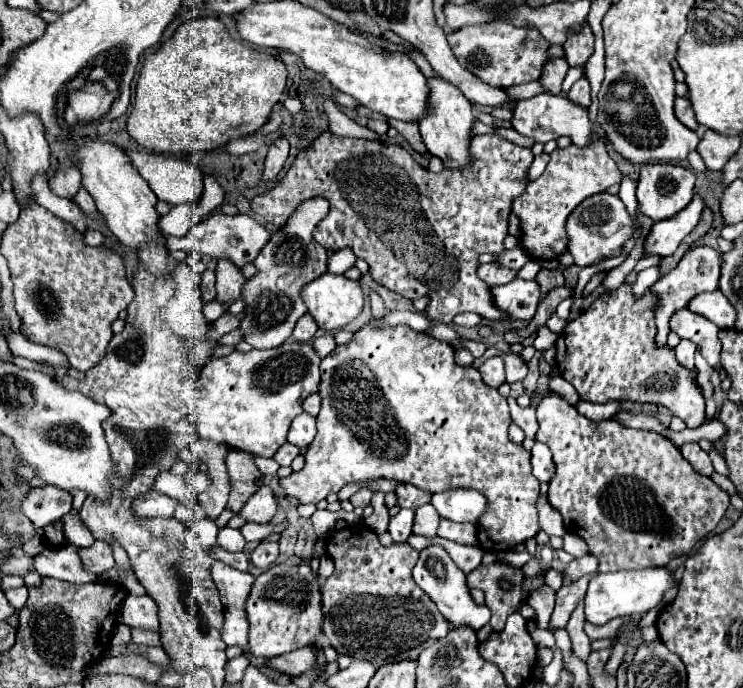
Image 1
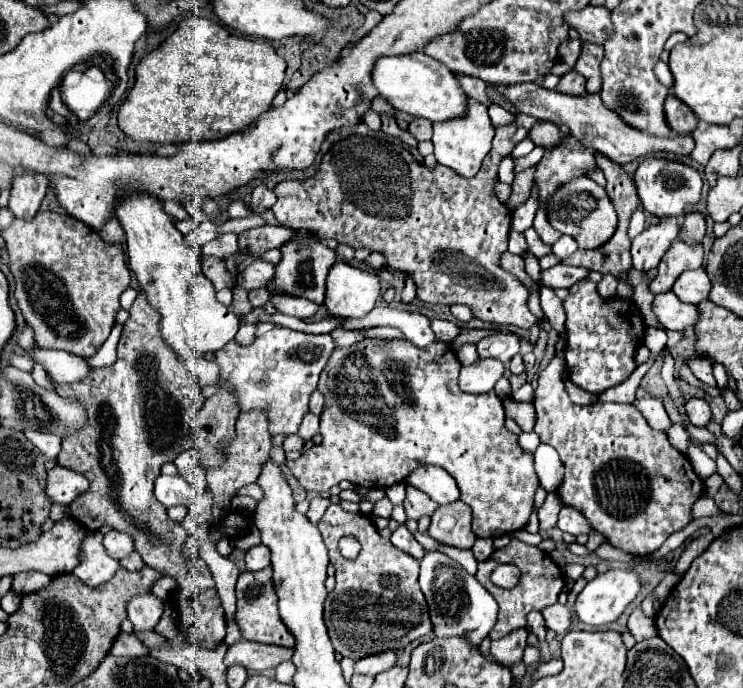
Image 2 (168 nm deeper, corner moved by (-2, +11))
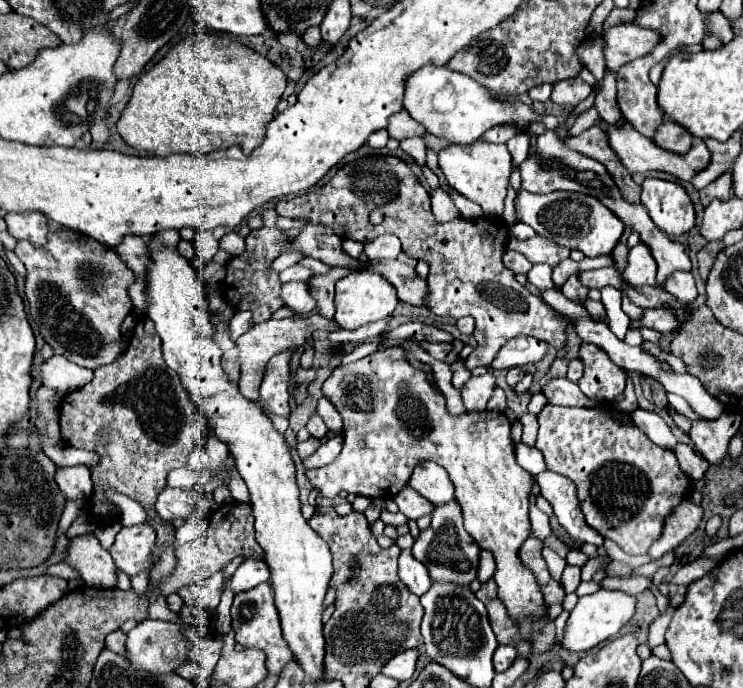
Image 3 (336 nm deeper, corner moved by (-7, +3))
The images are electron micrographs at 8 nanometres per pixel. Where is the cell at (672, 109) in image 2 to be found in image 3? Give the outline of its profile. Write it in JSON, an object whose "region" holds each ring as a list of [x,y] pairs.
{"region":[[[671,120],[663,122],[659,126],[653,140],[657,146],[667,148],[667,150],[677,152],[677,154],[685,154],[693,144],[693,136],[689,132],[683,132],[683,128],[679,128],[679,124],[671,124]]]}

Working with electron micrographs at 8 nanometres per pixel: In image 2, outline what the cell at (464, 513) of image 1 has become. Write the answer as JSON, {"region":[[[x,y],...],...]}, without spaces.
{"region":[[[420,466],[416,468],[406,480],[406,486],[414,486],[418,490],[422,490],[424,494],[428,494],[436,504],[450,504],[456,502],[458,496],[458,486],[454,484],[454,478],[438,468],[438,466]]]}

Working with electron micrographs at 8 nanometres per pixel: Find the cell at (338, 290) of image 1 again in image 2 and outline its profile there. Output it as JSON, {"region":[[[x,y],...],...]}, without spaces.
{"region":[[[336,262],[328,274],[324,306],[338,318],[362,318],[380,298],[380,280],[376,274],[356,270],[346,262]]]}

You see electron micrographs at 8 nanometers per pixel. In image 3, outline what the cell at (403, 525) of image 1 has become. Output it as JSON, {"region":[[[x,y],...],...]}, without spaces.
{"region":[[[403,550],[399,556],[399,578],[417,596],[425,594],[431,586],[431,576],[427,576],[427,568],[423,568],[423,564],[419,564],[419,560],[411,556],[411,550]]]}

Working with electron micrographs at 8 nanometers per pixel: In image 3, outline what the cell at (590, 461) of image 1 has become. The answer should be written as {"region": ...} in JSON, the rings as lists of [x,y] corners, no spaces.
{"region":[[[547,404],[539,412],[539,436],[537,448],[545,456],[549,470],[559,472],[575,482],[581,510],[591,528],[603,538],[613,540],[619,548],[633,556],[645,556],[655,540],[663,534],[665,518],[691,494],[691,478],[681,472],[673,450],[655,446],[643,430],[631,420],[621,420],[615,410],[603,408],[563,408]]]}

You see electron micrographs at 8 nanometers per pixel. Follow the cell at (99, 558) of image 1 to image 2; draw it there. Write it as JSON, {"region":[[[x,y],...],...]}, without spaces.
{"region":[[[110,530],[104,536],[104,546],[106,546],[108,554],[116,560],[128,558],[134,552],[134,540],[130,540],[130,536],[126,532],[118,532],[118,530]]]}

